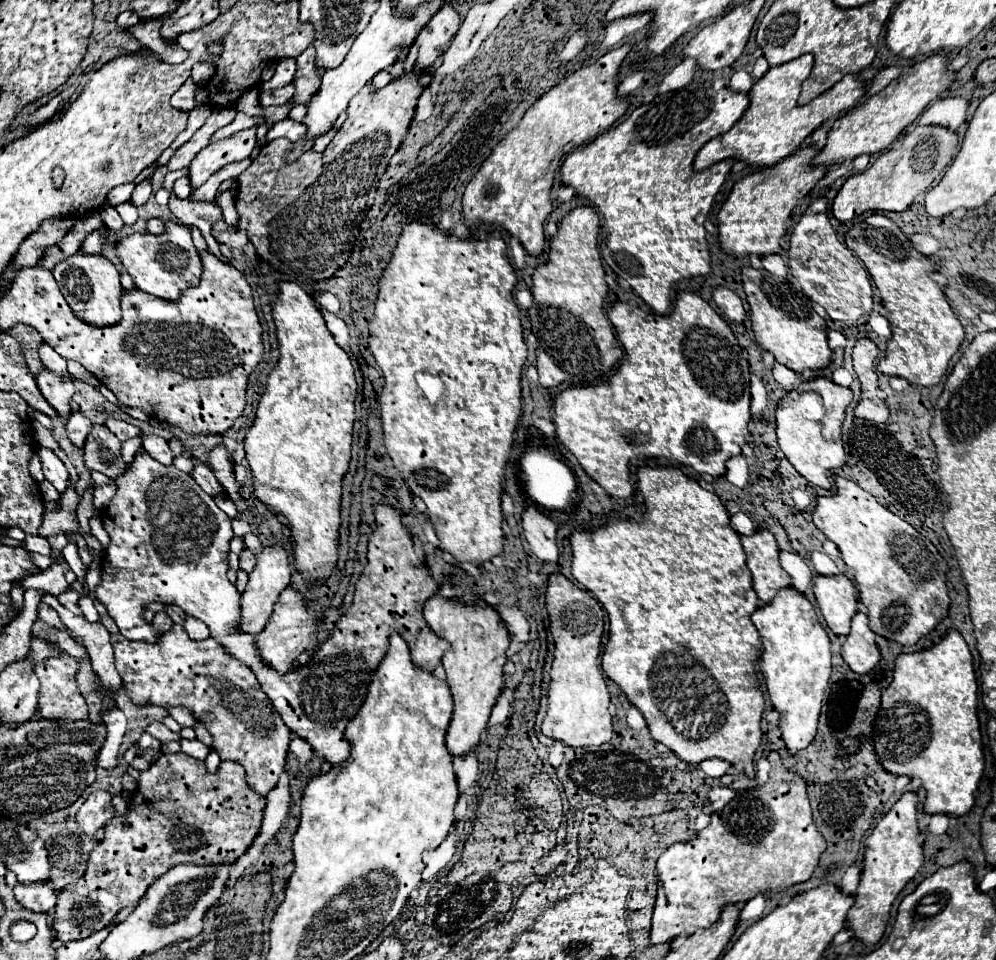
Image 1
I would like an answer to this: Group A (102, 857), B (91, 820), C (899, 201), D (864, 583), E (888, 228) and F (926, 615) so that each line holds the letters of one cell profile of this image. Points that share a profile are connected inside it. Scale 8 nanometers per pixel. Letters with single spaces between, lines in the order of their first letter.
A
B
C
D F
E

